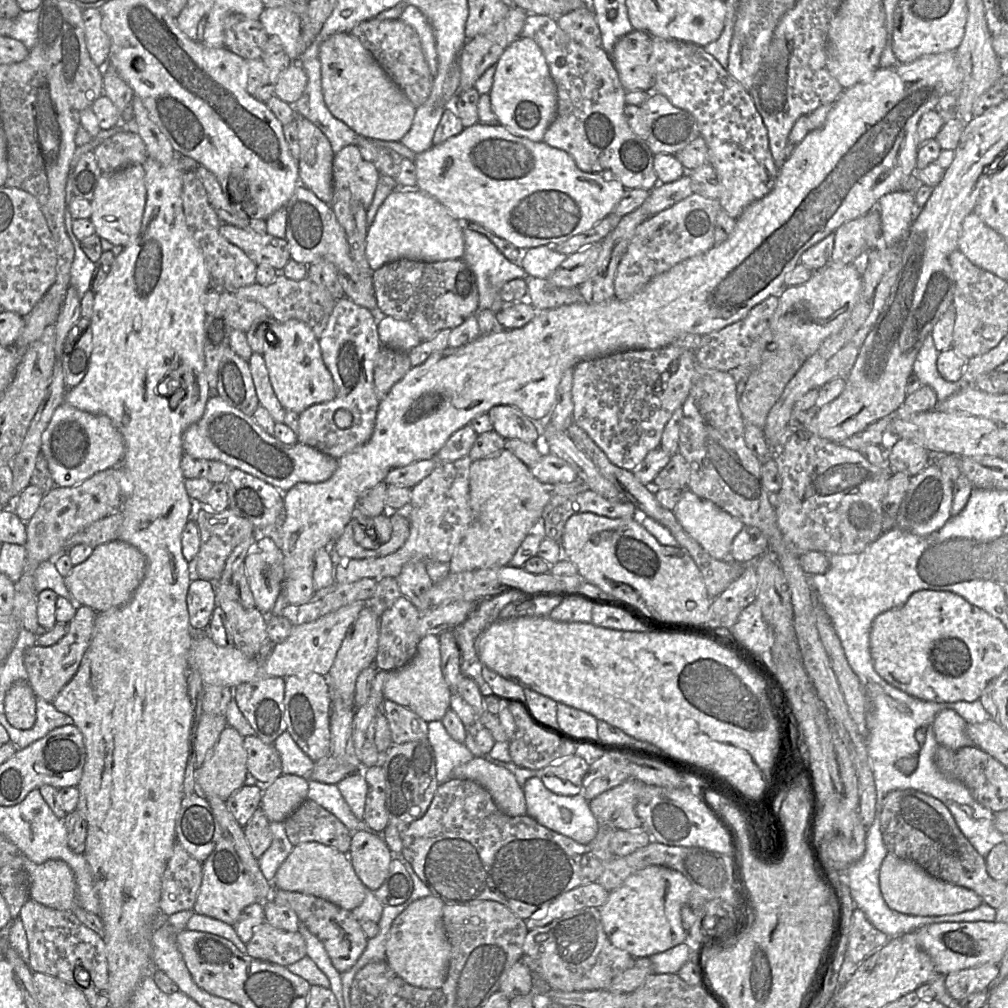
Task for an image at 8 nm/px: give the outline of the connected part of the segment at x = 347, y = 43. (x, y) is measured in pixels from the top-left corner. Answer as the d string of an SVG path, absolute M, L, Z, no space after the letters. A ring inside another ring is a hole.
M335 33L320 43L321 84L324 102L337 119L356 134L371 140L401 141L412 126L416 108L391 80L372 54L351 33Z

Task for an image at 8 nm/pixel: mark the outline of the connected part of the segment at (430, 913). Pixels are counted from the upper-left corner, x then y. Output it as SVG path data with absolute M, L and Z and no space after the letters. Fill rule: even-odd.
M433 895L420 898L411 903L393 921L386 943L386 962L405 982L424 989L441 989L447 975L451 946L446 935L442 909L445 903Z

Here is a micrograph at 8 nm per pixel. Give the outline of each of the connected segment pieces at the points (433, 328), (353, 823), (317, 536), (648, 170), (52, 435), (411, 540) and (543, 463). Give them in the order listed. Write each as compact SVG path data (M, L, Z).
M461 258L440 262L399 259L373 272L373 285L379 316L391 316L410 323L422 341L444 329L454 329L479 310L476 277Z
M308 780L307 797L335 815L351 833L358 831L372 832L364 820L357 819L352 813L337 784Z
M947 51L938 54L925 55L911 63L898 63L890 68L878 68L868 78L844 89L841 95L832 104L832 109L826 117L825 122L814 130L811 130L805 138L795 147L792 153L785 159L778 169L777 179L773 189L761 199L749 204L736 219L736 226L732 235L723 243L712 246L706 252L687 258L669 270L658 274L652 278L638 293L626 301L621 301L616 297L600 304L589 304L584 300L581 302L563 305L553 309L537 311L535 317L525 326L518 329L498 329L490 334L480 335L476 340L464 346L452 348L447 347L443 350L434 352L423 364L412 367L408 373L398 381L380 401L378 406L376 422L371 438L363 445L346 453L338 459L338 466L330 479L320 483L300 482L291 489L283 493L284 513L279 525L279 548L283 555L284 581L282 593L286 597L289 605L301 605L307 603L316 592L313 583L314 554L323 547L330 546L341 537L345 526L352 518L352 513L356 509L356 502L362 493L384 482L388 473L395 468L404 467L420 460L428 460L436 457L437 453L444 446L447 440L459 429L471 423L477 416L488 413L497 405L510 405L518 408L528 418L543 423L549 418L556 402L557 386L566 370L575 367L580 361L607 356L616 352L626 350L645 350L657 349L670 345L674 340L684 334L705 334L720 330L733 324L747 316L749 311L771 295L778 293L785 287L785 277L791 272L798 263L800 257L808 248L821 241L830 233L834 232L844 223L859 218L872 208L877 206L878 200L888 192L901 190L902 183L907 177L914 174L916 170L916 158L919 149L917 138L917 125L922 115L930 110L934 110L939 99L945 94L957 95L964 80L964 74L959 67L953 52Z
M528 14L521 36L533 39L541 48L556 87L556 113L542 141L566 151L582 171L608 174L620 181L626 189L650 191L655 187L658 178L653 166L654 154L646 140L636 135L627 123L624 114L626 90L620 82L610 55L602 47L587 48L577 43L559 27L557 18L546 15Z
M64 402L54 411L42 434L40 452L47 461L55 484L71 487L100 471L120 465L125 454L125 444L109 417L88 413Z
M469 455L453 462L441 462L411 489L411 500L406 510L410 534L405 544L396 552L384 557L336 559L334 583L348 584L363 578L377 581L384 577L396 578L402 567L410 561L430 559L449 563L473 518L469 505L469 473L472 462Z
M546 452L536 465L530 468L531 473L546 486L558 483L571 483L578 480L574 469L562 458Z

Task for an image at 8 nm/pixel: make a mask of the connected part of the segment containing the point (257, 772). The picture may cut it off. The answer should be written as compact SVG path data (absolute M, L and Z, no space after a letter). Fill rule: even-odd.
M257 736L244 737L247 753L247 771L264 784L272 783L282 775L281 760L272 744L264 743Z

